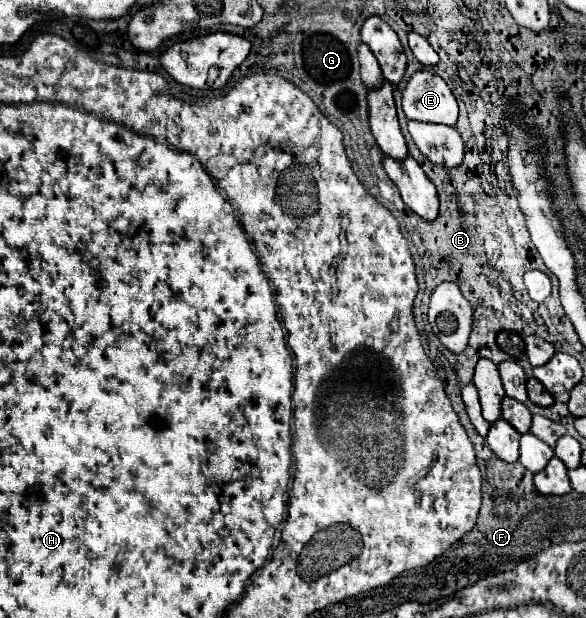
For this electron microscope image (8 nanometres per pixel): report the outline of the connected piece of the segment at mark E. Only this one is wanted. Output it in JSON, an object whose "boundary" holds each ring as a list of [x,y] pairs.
{"boundary":[[[426,70],[416,72],[402,96],[402,108],[408,120],[434,122],[454,126],[458,120],[458,104],[448,84]]]}

